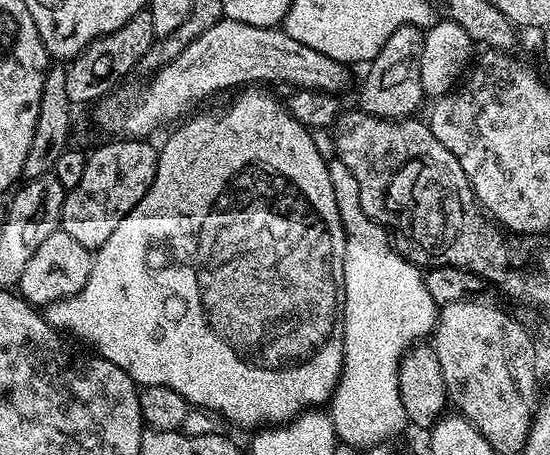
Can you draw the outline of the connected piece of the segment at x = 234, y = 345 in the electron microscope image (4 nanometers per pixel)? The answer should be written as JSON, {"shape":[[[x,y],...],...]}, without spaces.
{"shape":[[[259,91],[240,92],[238,94],[240,97],[224,113],[207,113],[204,117],[193,118],[188,125],[181,126],[164,145],[161,145],[157,171],[149,191],[141,199],[141,203],[137,203],[137,207],[133,207],[133,211],[129,211],[129,215],[125,215],[125,219],[121,219],[121,223],[117,223],[117,231],[113,231],[113,235],[109,235],[109,239],[105,239],[101,248],[94,250],[95,262],[89,271],[89,279],[85,283],[85,287],[81,287],[81,291],[77,291],[71,297],[66,297],[64,301],[54,301],[48,304],[45,309],[46,319],[52,327],[66,331],[72,338],[80,337],[84,341],[84,343],[82,342],[84,346],[90,347],[98,356],[109,359],[113,363],[117,363],[117,367],[124,369],[133,378],[136,386],[173,387],[173,391],[180,393],[192,406],[209,409],[213,413],[218,413],[220,417],[224,417],[232,426],[244,425],[247,429],[252,428],[251,430],[256,427],[282,425],[284,421],[291,421],[294,417],[299,416],[308,407],[326,406],[330,402],[331,396],[335,394],[335,388],[343,370],[343,300],[345,299],[343,260],[345,259],[345,243],[347,242],[347,236],[343,230],[343,220],[337,207],[337,199],[333,195],[333,183],[329,179],[329,171],[327,170],[329,161],[328,158],[323,158],[322,151],[315,146],[315,141],[311,138],[314,137],[312,130],[297,123],[297,119],[293,119],[288,106],[283,106],[277,98],[270,97],[267,93],[255,92]]]}

